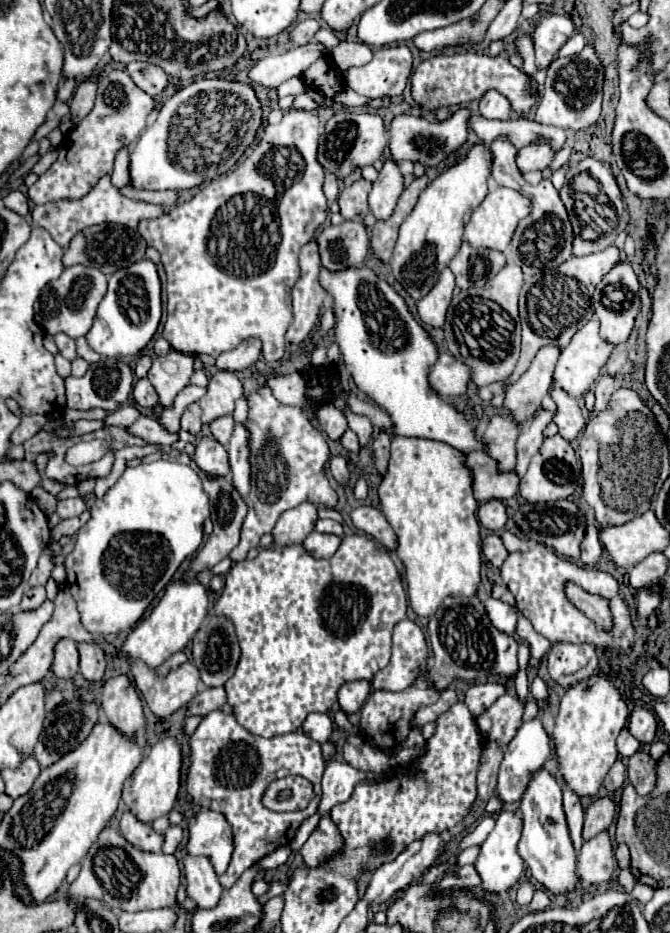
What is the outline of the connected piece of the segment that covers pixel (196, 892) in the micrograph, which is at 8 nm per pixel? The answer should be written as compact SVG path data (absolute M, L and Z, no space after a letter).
M186 854L182 860L182 866L184 866L188 898L196 900L198 908L216 906L224 890L218 882L218 876L214 874L214 868L208 862L208 858Z

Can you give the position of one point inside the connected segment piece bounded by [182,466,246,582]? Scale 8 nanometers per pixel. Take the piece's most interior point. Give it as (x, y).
(228, 509)

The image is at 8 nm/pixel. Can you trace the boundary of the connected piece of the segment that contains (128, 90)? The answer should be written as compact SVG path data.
M112 70L112 72L104 74L104 78L98 80L98 94L96 94L92 112L64 136L64 142L58 146L60 154L58 154L56 162L28 188L28 198L34 204L46 204L46 202L58 202L58 200L76 200L76 198L82 198L84 194L88 194L88 190L92 190L92 186L104 174L112 172L116 152L138 140L138 136L146 128L146 120L148 120L148 114L152 112L152 108L154 108L154 100L148 94L144 94L144 90L140 90L124 70Z

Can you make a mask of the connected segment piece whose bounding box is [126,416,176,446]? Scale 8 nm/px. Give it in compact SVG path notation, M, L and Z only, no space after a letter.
M140 416L134 424L130 424L126 428L132 436L138 436L142 440L146 440L148 444L162 444L162 446L168 446L170 442L176 442L176 434L168 434L160 424L158 420L154 418L148 418L148 416Z

